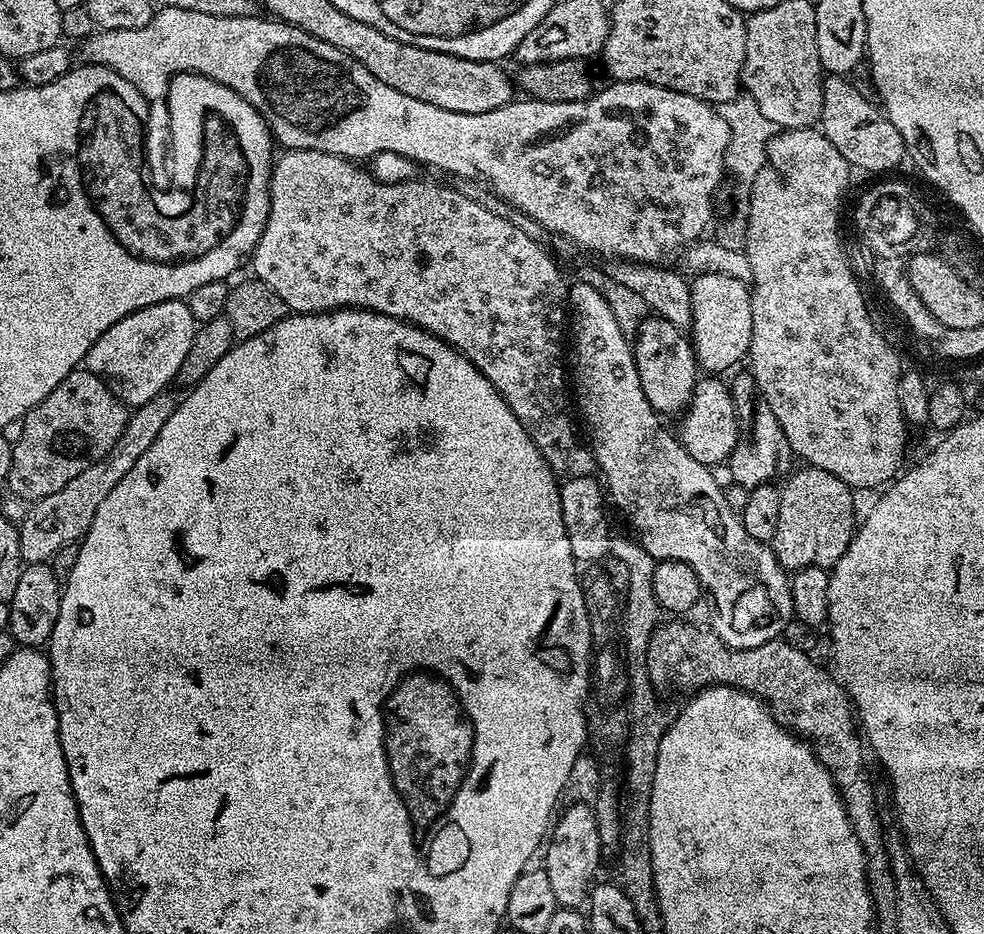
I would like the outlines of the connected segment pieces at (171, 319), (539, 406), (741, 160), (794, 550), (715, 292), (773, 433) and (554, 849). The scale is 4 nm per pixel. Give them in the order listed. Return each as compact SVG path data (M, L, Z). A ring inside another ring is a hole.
M184 300L158 302L114 322L114 326L90 346L84 355L84 364L88 371L102 378L129 409L137 408L175 381L182 362L186 362L197 327L194 314L190 314L190 306Z
M290 148L281 151L275 157L272 166L272 182L268 186L268 193L270 194L270 210L266 218L266 226L262 230L262 238L258 238L256 248L251 254L250 263L254 271L255 279L263 282L266 286L270 286L270 290L274 290L274 294L278 294L278 298L282 298L282 302L286 302L289 310L296 314L315 314L318 312L335 312L337 308L367 308L370 312L381 312L387 316L393 316L399 320L406 320L410 324L416 324L419 328L425 328L426 331L434 333L439 340L445 340L447 344L456 348L460 353L469 360L475 368L487 378L489 382L496 387L498 394L504 396L504 401L510 406L510 410L518 418L518 422L522 422L522 426L526 430L526 434L530 434L530 438L534 442L534 446L538 446L538 450L546 462L552 467L552 471L559 474L561 477L567 478L570 476L590 476L597 471L596 460L592 457L592 449L587 443L580 444L580 440L576 437L576 428L572 425L572 420L568 417L568 404L570 408L570 384L566 379L566 313L569 311L568 307L568 290L570 287L569 281L564 281L564 276L560 273L560 268L555 264L553 253L549 251L543 244L540 245L538 241L532 236L527 236L518 225L512 220L507 220L504 216L495 216L490 209L484 204L479 204L476 200L471 200L464 192L459 192L456 188L447 188L444 184L427 184L424 180L400 180L397 184L387 184L384 180L379 180L376 176L371 176L370 173L364 169L357 161L347 160L341 156L334 154L326 154L318 150L302 150L301 148Z
M741 94L730 102L719 105L718 111L722 114L722 118L726 118L730 130L730 142L726 150L724 166L730 180L731 176L733 180L732 192L736 195L736 216L730 217L714 233L714 239L725 249L743 252L746 242L746 226L748 225L748 199L752 193L754 178L758 178L758 170L762 170L768 157L768 144L776 135L778 128L762 114L754 98L747 94Z
M800 466L782 484L780 496L777 530L770 541L776 561L785 570L795 570L810 564L831 569L854 535L854 521L857 519L856 504L852 501L854 489L842 482L838 474L830 474L830 470Z
M718 272L699 273L696 280L692 280L689 288L691 290L691 318L690 343L697 361L707 373L724 374L738 360L747 357L750 344L750 336L753 334L753 314L750 309L752 301L751 291L744 283L732 276Z
M744 370L730 380L732 401L736 407L736 421L740 431L740 439L736 441L734 450L728 455L726 463L734 474L734 484L740 484L746 489L756 488L759 484L771 481L776 467L780 464L780 455L786 452L782 426L778 426L778 418L774 418L774 410L760 395L751 371Z
M588 802L572 804L559 816L560 813L551 825L550 835L543 849L545 852L542 867L550 878L550 887L554 890L557 905L576 908L585 903L590 885L597 879L596 871L600 868L602 849L598 838L598 825L592 813L592 804ZM547 844L548 849L546 849Z

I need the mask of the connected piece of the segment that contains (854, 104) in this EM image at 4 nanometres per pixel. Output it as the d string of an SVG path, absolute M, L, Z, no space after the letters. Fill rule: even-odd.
M832 74L824 81L822 94L822 112L819 121L826 138L834 142L838 154L846 158L853 169L861 168L864 172L888 172L906 160L906 149L902 134L890 122L881 105L866 102L850 79L840 74Z

